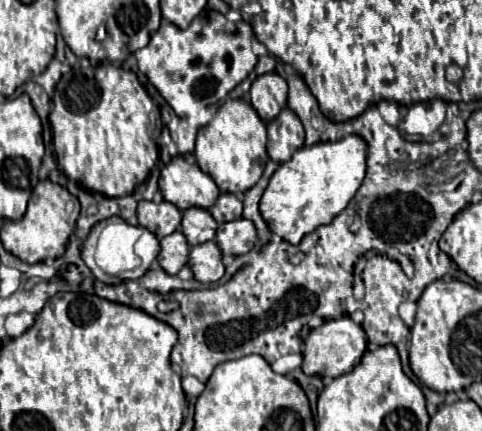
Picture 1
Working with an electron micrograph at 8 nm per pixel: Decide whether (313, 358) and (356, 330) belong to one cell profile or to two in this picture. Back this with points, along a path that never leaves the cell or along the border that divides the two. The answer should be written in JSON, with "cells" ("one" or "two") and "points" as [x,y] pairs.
{"cells":"one","points":[[311,352],[333,328]]}

